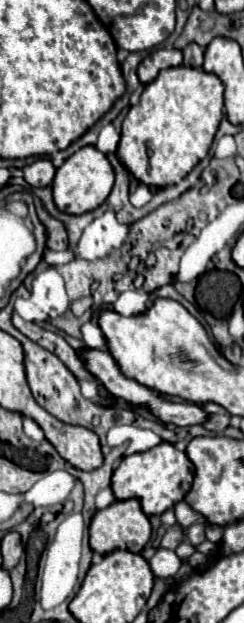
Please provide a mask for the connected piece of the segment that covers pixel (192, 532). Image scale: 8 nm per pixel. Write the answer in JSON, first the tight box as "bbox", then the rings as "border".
{"bbox":[188,524,206,546],"border":[[[192,524],[190,528],[188,528],[188,540],[194,544],[194,546],[198,546],[200,542],[204,542],[206,538],[204,538],[204,524]]]}

